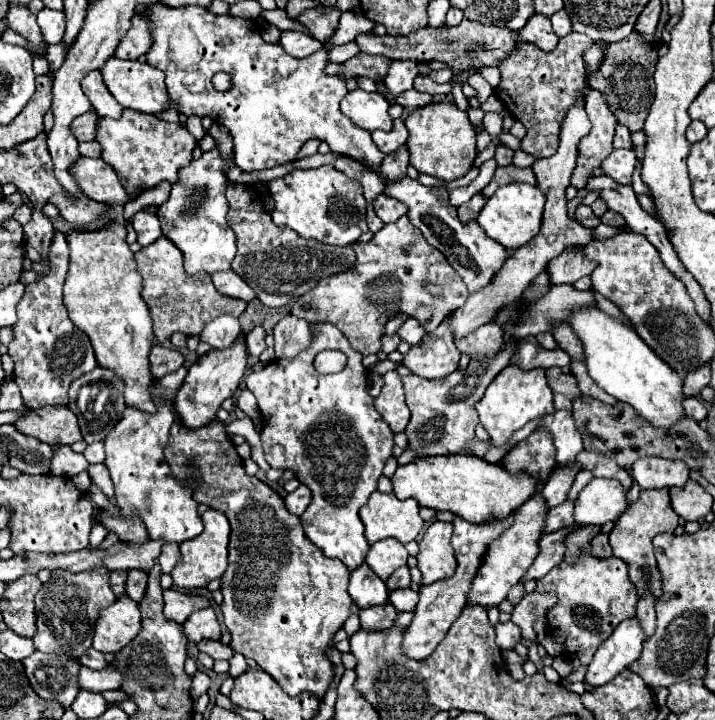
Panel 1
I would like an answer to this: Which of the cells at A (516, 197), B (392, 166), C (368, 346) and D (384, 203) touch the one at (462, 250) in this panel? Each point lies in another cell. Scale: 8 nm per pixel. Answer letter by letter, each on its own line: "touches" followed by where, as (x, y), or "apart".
A: touches (490, 237)
B: touches (396, 181)
C: touches (439, 251)
D: touches (398, 200)

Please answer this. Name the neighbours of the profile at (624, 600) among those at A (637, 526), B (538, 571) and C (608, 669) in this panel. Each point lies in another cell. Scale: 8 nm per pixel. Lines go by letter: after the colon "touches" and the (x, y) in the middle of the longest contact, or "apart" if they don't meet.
A: touches (628, 573)
B: touches (561, 560)
C: touches (608, 637)

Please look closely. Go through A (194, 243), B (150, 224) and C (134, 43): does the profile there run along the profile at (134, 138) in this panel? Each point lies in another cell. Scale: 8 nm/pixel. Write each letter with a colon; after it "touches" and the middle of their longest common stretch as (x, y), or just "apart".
A: touches (178, 172)
B: apart
C: apart

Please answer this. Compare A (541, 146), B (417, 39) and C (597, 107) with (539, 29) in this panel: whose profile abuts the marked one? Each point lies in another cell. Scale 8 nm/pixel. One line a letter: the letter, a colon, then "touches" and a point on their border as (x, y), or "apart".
A: touches (540, 47)
B: touches (518, 36)
C: apart

